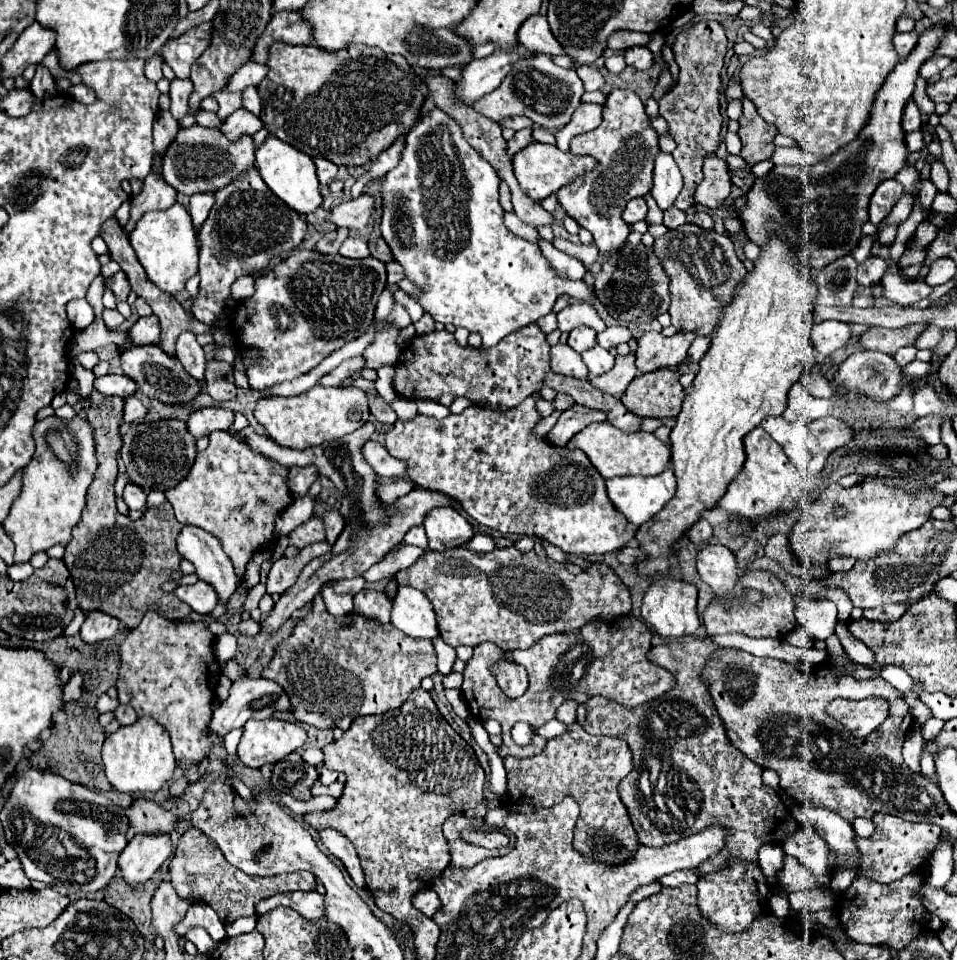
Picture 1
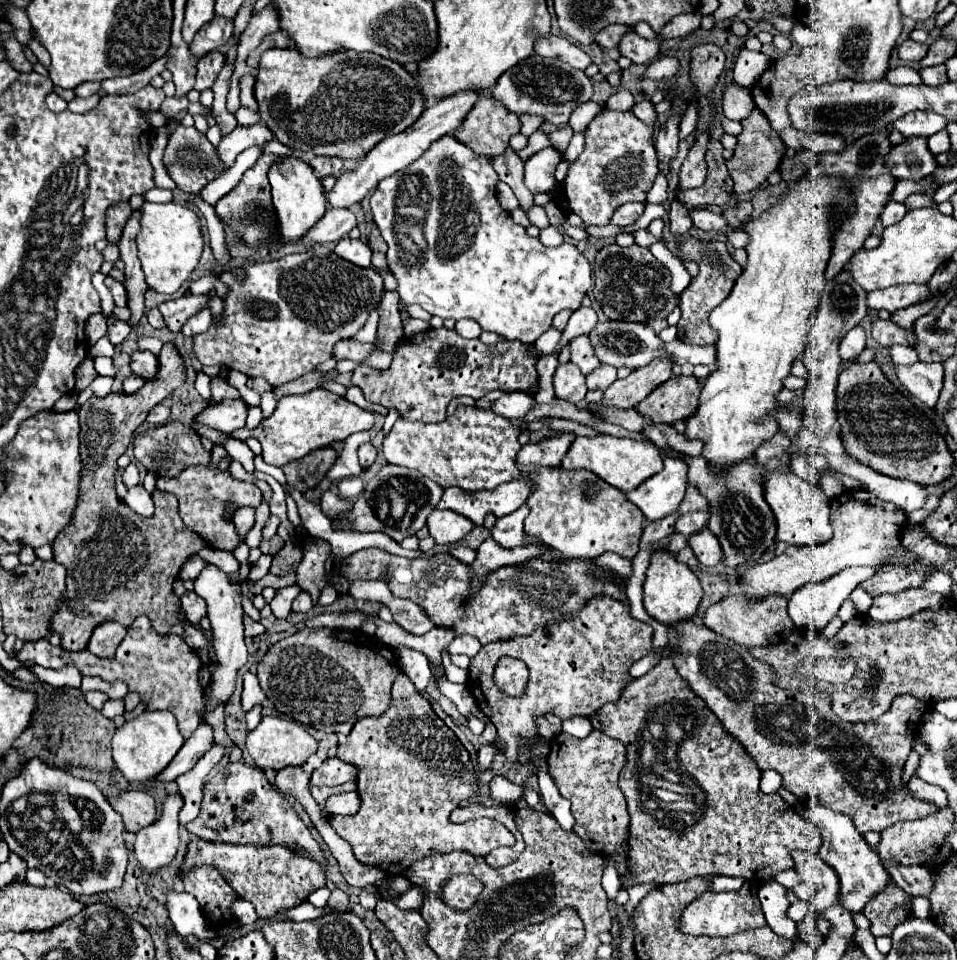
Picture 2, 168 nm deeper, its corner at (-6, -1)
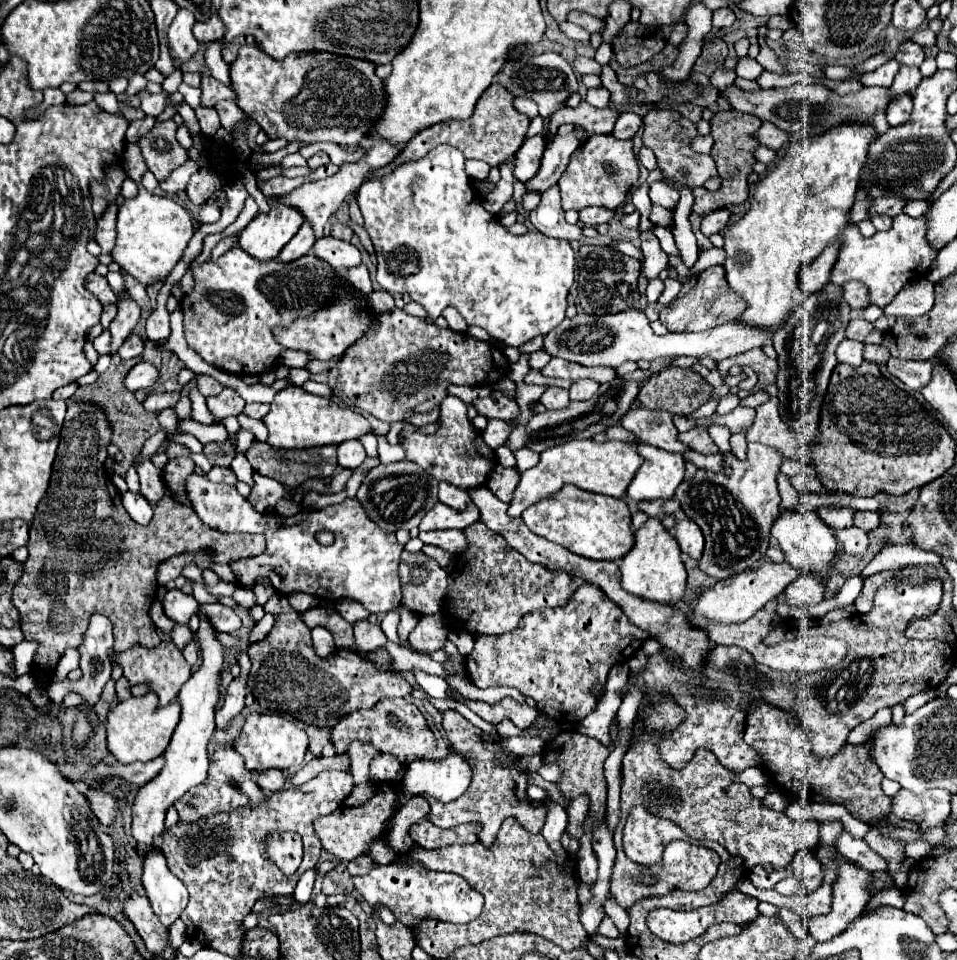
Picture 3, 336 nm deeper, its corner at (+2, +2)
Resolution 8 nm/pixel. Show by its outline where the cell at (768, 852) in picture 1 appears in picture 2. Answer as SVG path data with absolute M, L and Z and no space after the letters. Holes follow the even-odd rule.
M790 869L790 871L782 871L782 873L778 873L776 877L774 877L782 887L786 887L786 889L794 889L802 879L800 879L800 875L794 871L794 869Z

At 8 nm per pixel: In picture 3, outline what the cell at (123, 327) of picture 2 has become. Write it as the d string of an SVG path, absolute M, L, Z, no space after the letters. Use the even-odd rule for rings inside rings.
M104 330L98 338L92 340L92 344L94 344L94 348L96 348L100 354L108 354L108 352L110 352L110 332Z

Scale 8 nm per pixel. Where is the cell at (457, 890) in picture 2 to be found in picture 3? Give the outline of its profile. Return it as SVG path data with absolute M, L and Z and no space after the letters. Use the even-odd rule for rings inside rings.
M398 862L386 866L374 866L364 876L354 876L354 888L364 896L370 906L386 906L396 920L414 928L422 918L436 918L452 924L466 924L480 916L484 900L480 892L474 892L462 876L452 872L430 872L418 864L404 866Z

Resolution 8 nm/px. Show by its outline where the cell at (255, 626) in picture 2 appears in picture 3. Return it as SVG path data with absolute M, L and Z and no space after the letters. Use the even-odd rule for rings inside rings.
M216 602L216 604L204 604L200 610L208 616L208 620L212 622L212 626L218 632L232 634L232 632L236 632L242 626L242 620L236 616L236 612L232 608L228 608L228 606L220 604L220 602Z

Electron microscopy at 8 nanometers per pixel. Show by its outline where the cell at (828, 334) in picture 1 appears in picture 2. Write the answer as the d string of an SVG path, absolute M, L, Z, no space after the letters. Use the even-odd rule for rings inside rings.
M858 325L852 331L848 331L840 343L842 361L854 361L864 351L864 347L866 347L866 335L864 329Z

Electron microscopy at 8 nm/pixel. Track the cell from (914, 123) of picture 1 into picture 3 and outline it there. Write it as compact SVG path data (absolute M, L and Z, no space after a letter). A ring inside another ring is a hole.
M910 94L898 96L898 100L894 104L890 104L890 108L886 110L888 124L890 126L906 124L906 120L910 120L910 112L912 112L912 96Z

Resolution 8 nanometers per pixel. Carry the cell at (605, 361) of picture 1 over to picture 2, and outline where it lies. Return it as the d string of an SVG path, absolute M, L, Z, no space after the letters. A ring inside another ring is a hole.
M600 365L598 371L594 371L594 373L590 373L590 375L586 377L586 387L588 387L588 389L600 389L600 391L604 391L604 389L608 389L614 381L616 381L616 369L614 369L614 367Z

